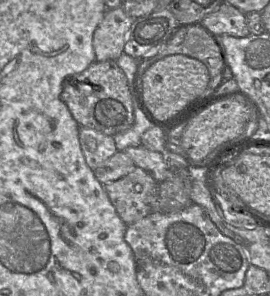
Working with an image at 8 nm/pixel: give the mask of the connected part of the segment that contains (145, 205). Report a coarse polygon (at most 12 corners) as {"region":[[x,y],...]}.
{"region":[[139,167],[104,185],[126,225],[152,213],[157,181]]}

